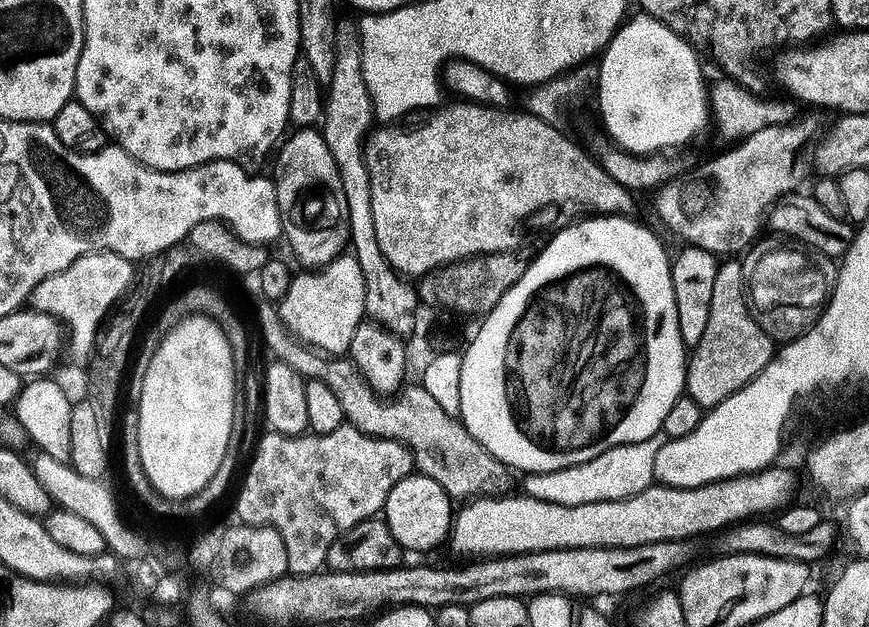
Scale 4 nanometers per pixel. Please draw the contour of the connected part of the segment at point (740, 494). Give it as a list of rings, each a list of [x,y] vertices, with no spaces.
[[[773,466],[767,472],[757,472],[754,476],[742,476],[739,480],[724,480],[721,484],[708,484],[705,488],[670,488],[667,486],[653,486],[647,488],[642,494],[634,494],[625,500],[615,500],[614,502],[594,502],[586,506],[558,506],[550,502],[542,502],[535,500],[527,494],[507,494],[505,496],[490,497],[485,496],[483,499],[474,499],[465,503],[464,508],[455,513],[452,521],[452,535],[450,537],[450,545],[460,556],[472,556],[468,558],[497,558],[508,556],[522,556],[531,552],[546,551],[570,551],[571,548],[632,548],[648,546],[650,543],[674,543],[676,540],[693,540],[698,536],[708,536],[711,532],[723,533],[725,530],[731,529],[733,526],[743,525],[745,522],[755,521],[757,518],[764,518],[767,512],[779,513],[781,510],[787,509],[793,503],[792,495],[796,492],[796,476],[792,472],[787,472],[781,466]]]

